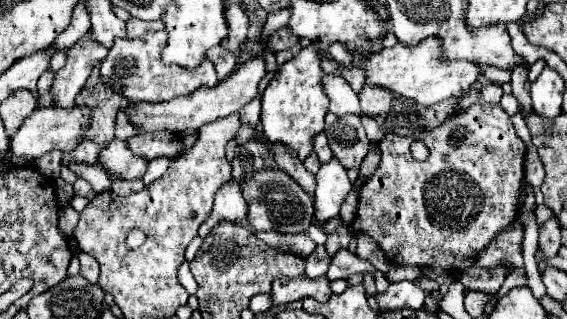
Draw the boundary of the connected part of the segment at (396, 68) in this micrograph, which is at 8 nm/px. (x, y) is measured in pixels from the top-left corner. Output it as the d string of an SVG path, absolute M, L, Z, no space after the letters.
M422 40L422 44L406 46L396 44L392 48L384 48L374 54L366 64L366 82L384 86L398 96L420 102L422 106L432 106L448 100L450 96L458 98L470 90L470 86L482 74L482 66L470 64L464 60L442 60L442 48L438 48L438 40Z

